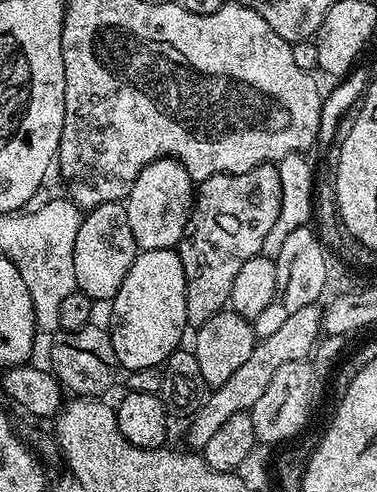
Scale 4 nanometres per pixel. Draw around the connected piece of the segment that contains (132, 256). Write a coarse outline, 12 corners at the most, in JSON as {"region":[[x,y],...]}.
{"region":[[124,202],[75,233],[77,290],[111,301],[137,259]]}

